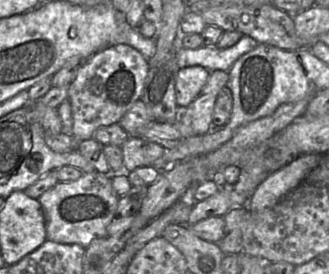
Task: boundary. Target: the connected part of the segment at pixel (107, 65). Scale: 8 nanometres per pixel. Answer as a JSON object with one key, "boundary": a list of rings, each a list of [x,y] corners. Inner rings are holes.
{"boundary":[[[121,43],[98,51],[81,66],[74,80],[68,85],[67,96],[72,109],[72,136],[76,141],[76,149],[79,141],[91,139],[99,127],[118,123],[132,105],[140,99],[148,69],[147,60],[138,50]]]}

